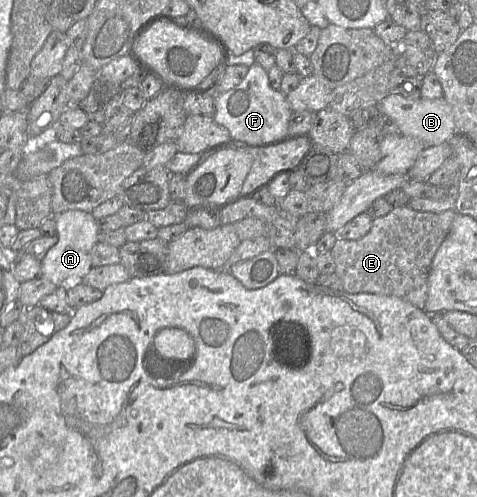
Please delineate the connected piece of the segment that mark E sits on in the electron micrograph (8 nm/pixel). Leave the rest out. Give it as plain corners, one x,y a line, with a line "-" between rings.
409,205
393,208
388,214
374,219
370,231
358,240
337,239
330,250
335,262
335,274
341,279
342,291
357,294
369,293
394,296
425,309
428,296
428,277
432,261
449,234
456,210
423,212

